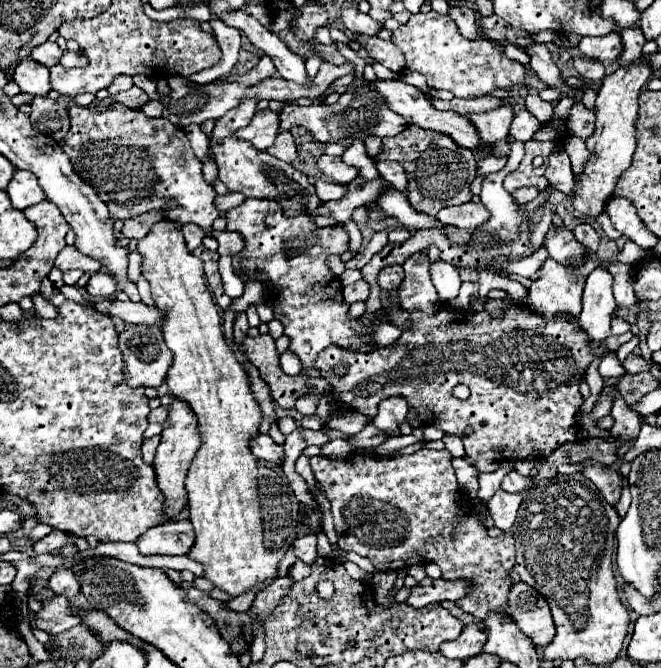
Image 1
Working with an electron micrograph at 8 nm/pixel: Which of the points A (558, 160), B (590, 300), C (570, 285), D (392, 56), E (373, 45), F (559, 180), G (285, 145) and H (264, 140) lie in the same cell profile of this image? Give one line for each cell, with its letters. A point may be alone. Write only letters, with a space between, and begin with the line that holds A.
A F
B
C
D E
G
H

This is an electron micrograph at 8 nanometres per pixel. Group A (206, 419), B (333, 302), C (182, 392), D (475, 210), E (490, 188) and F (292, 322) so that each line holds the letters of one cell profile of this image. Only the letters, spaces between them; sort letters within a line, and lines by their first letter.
A C
B F
D
E

